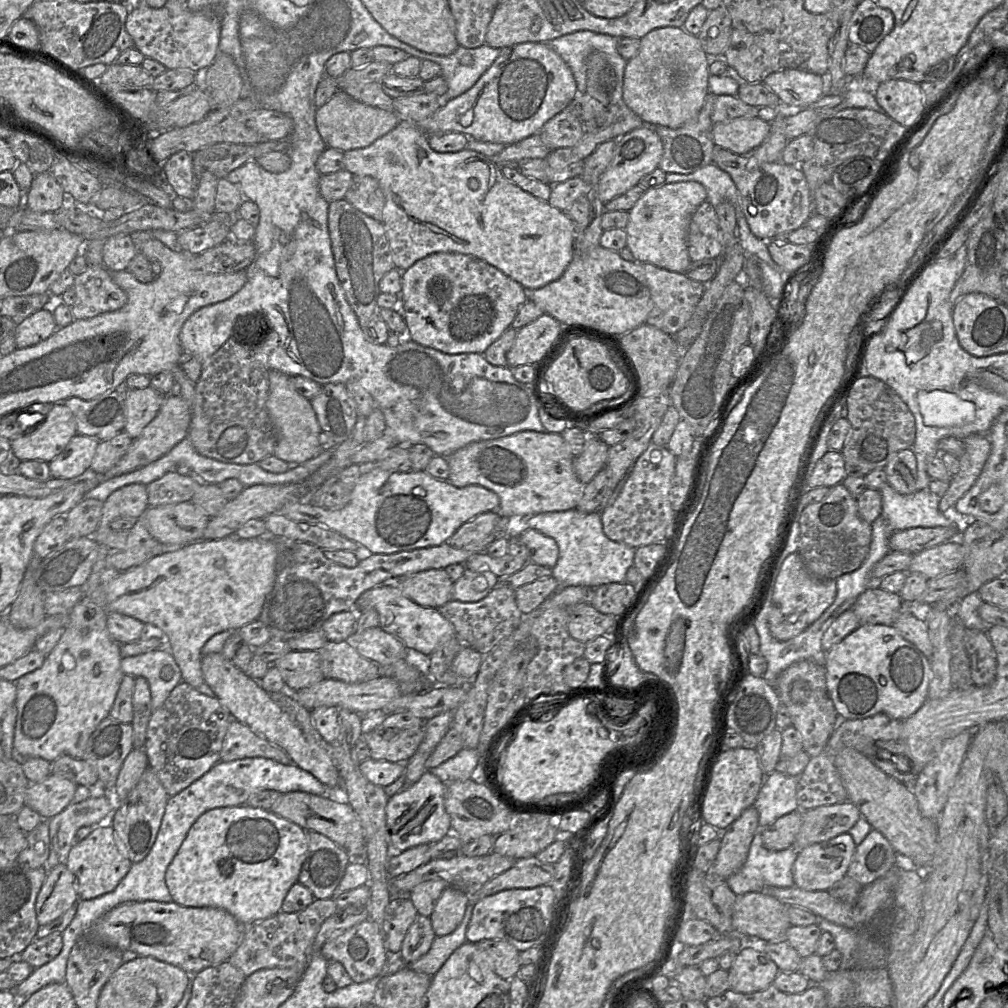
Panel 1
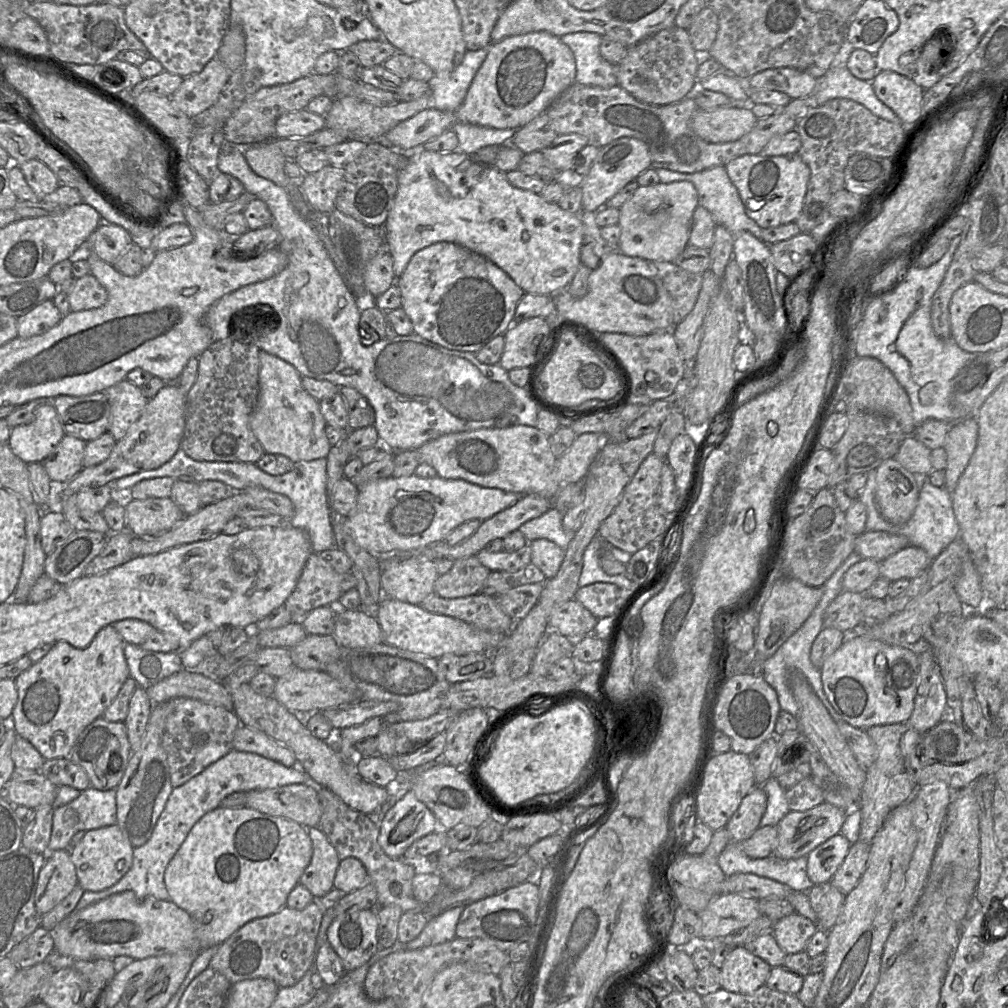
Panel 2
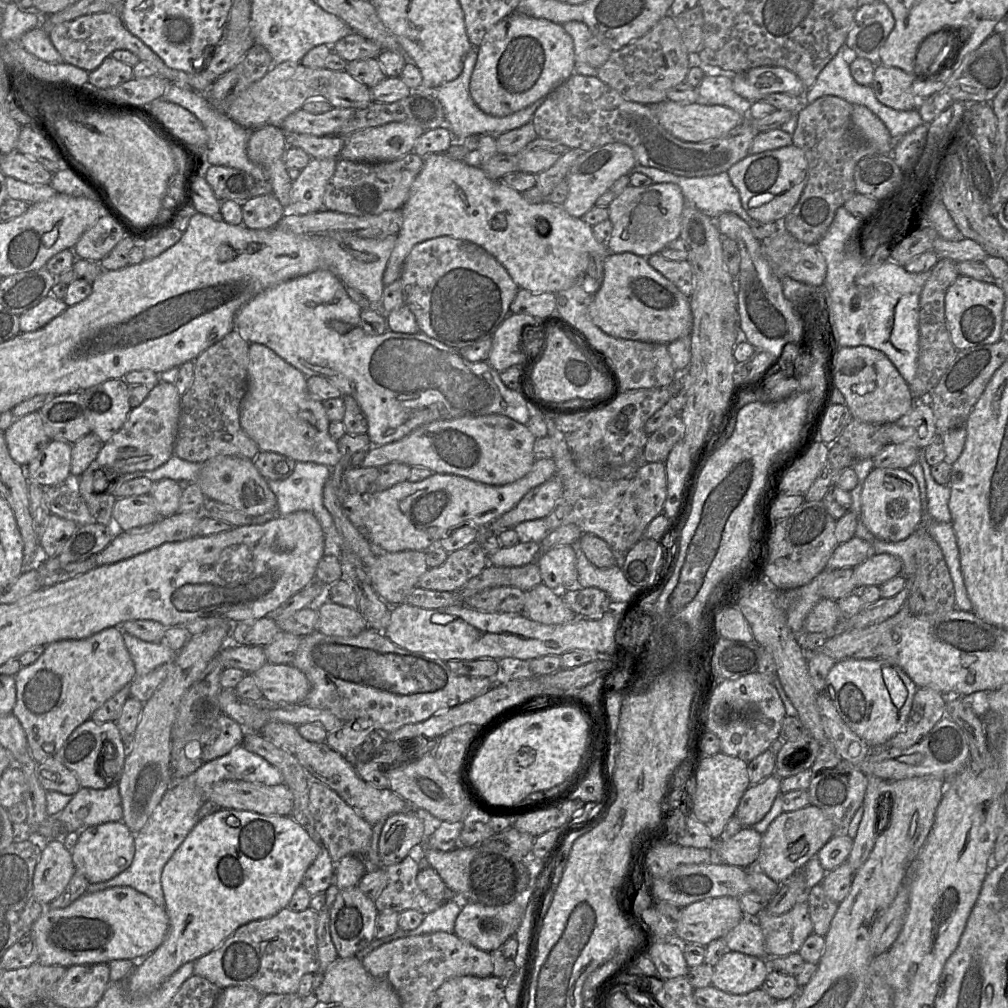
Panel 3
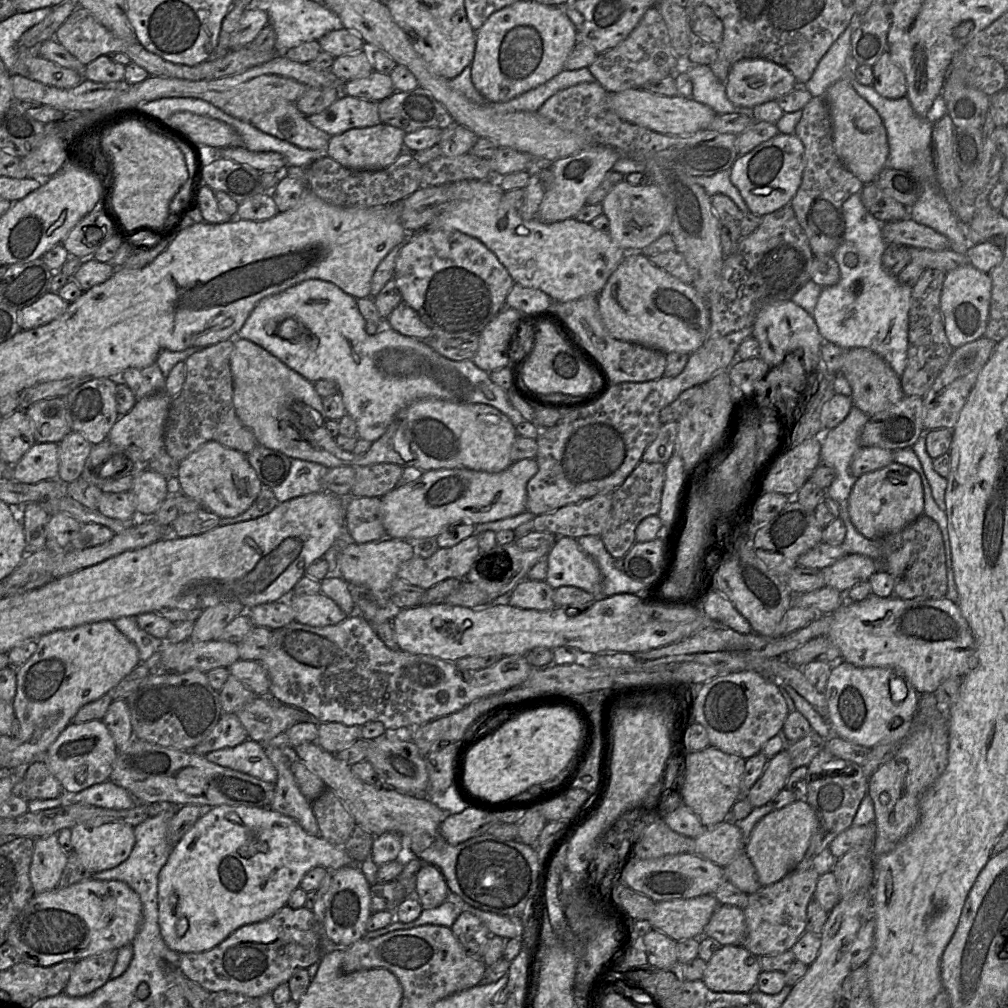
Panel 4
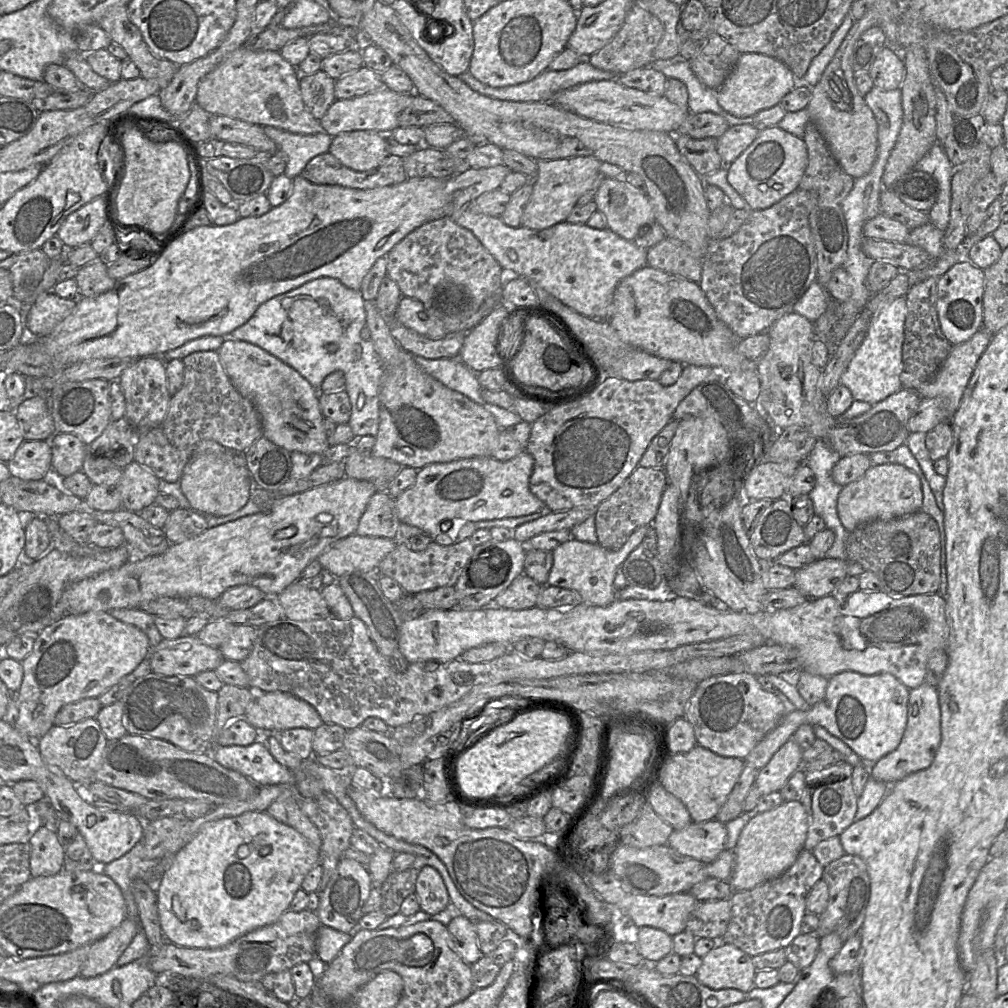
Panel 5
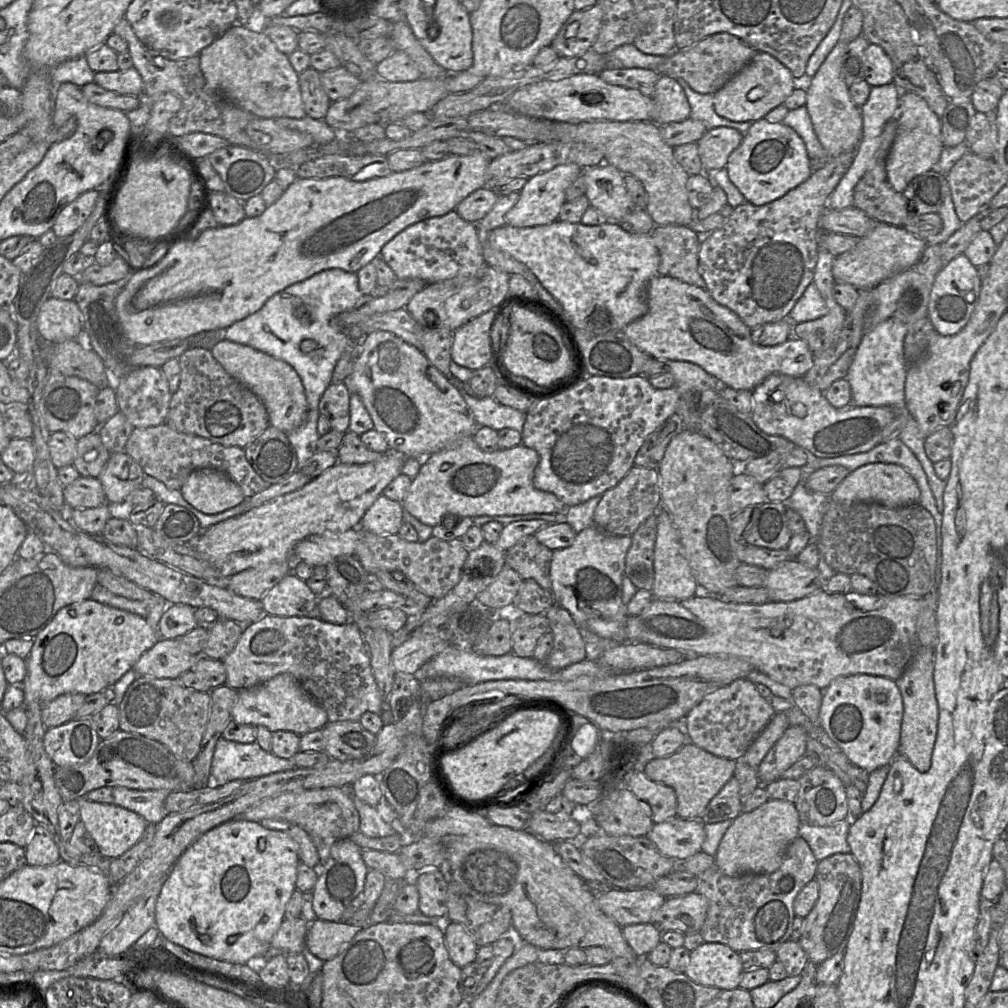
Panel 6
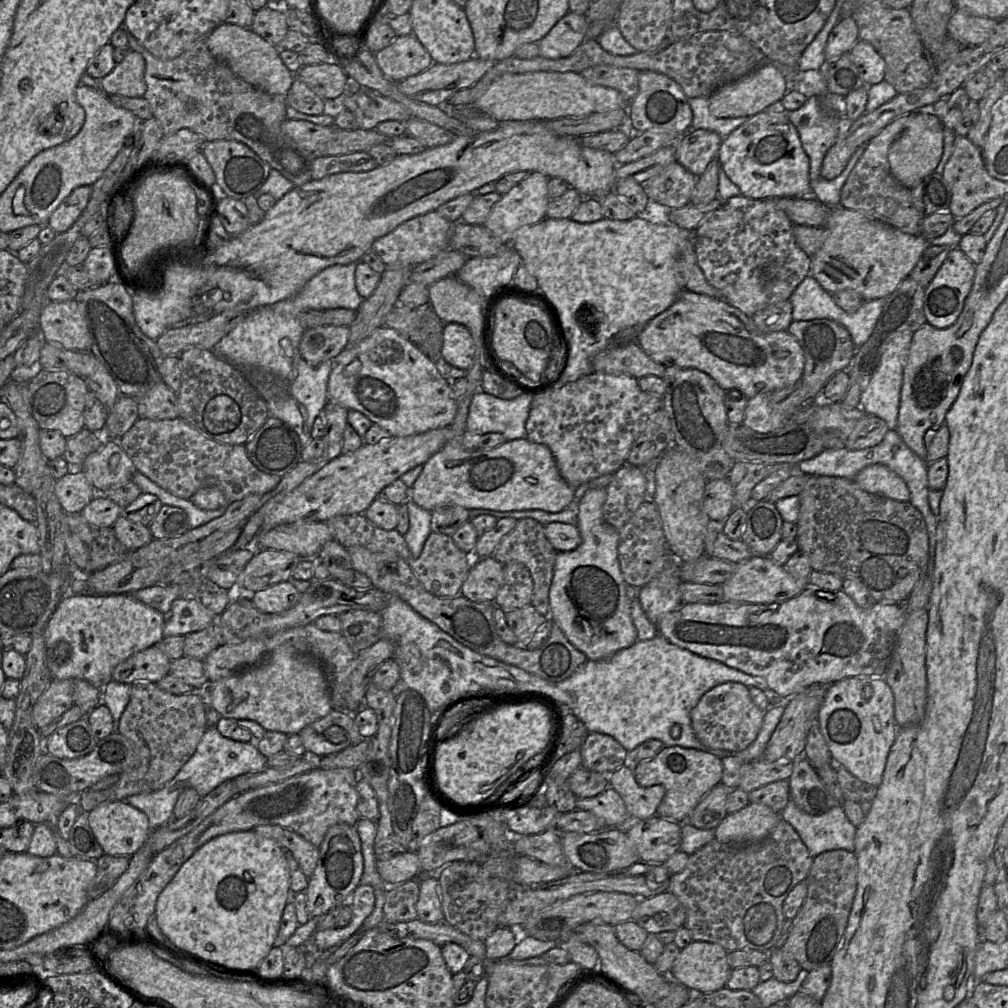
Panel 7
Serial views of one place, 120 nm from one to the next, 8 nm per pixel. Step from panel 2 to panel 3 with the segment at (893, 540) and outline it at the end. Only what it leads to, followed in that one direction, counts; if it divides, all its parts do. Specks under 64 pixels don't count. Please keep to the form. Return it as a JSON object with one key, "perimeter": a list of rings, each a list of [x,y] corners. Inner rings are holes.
{"perimeter":[[[854,536],[848,541],[838,544],[827,562],[826,570],[854,568],[873,555],[875,555],[875,551],[872,545]]]}

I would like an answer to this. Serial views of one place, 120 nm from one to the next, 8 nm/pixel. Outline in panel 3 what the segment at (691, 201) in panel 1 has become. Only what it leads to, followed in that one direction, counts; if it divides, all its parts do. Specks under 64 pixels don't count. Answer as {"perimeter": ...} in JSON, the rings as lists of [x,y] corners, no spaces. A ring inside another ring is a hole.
{"perimeter":[[[676,184],[628,185],[608,206],[612,223],[612,235],[606,242],[609,252],[629,252],[645,258],[658,254],[668,243],[680,237],[684,204],[685,197]]]}

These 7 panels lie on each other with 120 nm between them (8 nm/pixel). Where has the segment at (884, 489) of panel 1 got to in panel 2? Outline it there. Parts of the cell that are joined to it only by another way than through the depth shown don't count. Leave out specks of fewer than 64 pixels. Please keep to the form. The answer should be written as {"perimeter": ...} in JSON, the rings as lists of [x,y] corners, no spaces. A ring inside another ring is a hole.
{"perimeter":[[[876,470],[868,472],[867,482],[862,491],[858,493],[858,499],[865,505],[867,511],[866,531],[883,531],[892,534],[904,535],[910,545],[920,547],[931,557],[932,561],[954,540],[960,536],[960,526],[956,520],[951,493],[945,487],[936,487],[925,477],[925,483],[919,492],[918,503],[912,517],[902,525],[895,525],[882,517],[877,509],[876,496]]]}

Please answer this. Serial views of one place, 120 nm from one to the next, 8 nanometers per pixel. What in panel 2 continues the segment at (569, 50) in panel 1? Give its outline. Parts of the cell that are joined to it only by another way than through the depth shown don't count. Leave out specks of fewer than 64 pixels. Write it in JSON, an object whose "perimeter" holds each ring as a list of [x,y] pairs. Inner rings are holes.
{"perimeter":[[[592,32],[565,34],[559,39],[573,52],[576,63],[575,82],[601,88],[617,85],[615,65],[602,58],[599,46],[602,37]]]}

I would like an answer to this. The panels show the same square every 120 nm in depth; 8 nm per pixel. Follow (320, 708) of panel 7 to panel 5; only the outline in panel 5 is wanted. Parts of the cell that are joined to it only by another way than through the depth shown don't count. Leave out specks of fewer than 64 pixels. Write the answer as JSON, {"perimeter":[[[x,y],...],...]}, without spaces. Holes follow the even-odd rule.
{"perimeter":[[[281,691],[256,692],[244,718],[261,733],[280,733],[291,728],[315,730],[324,723],[311,704]]]}

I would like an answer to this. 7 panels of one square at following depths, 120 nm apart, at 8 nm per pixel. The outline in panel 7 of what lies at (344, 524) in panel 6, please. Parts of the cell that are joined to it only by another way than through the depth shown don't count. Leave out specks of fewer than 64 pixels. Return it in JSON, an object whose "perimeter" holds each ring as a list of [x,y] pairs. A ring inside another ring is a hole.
{"perimeter":[[[450,426],[407,437],[391,436],[377,444],[364,443],[353,453],[341,453],[330,461],[324,461],[316,473],[265,516],[258,535],[300,520],[326,522],[336,516],[363,514],[385,487],[416,466],[423,466],[452,437]]]}

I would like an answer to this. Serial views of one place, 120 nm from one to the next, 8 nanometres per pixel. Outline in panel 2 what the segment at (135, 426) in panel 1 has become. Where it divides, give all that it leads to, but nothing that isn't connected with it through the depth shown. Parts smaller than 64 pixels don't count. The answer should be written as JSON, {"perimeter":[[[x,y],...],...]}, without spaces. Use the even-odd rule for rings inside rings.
{"perimeter":[[[127,379],[101,391],[110,404],[110,422],[108,432],[117,441],[122,439],[129,427],[140,417],[148,399],[143,395],[141,387]]]}

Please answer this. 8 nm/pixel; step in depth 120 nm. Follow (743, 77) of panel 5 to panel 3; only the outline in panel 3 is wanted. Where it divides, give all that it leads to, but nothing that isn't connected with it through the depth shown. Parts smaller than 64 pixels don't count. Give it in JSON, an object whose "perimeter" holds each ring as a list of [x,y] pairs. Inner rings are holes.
{"perimeter":[[[761,66],[736,73],[732,87],[739,96],[751,102],[764,100],[772,93],[802,97],[807,90],[796,74],[778,66]]]}

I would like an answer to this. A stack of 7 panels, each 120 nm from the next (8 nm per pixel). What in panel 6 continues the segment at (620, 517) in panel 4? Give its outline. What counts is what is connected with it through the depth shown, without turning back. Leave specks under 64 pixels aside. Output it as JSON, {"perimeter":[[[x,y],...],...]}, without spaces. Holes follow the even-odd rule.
{"perimeter":[[[633,466],[613,488],[607,490],[594,511],[594,524],[613,536],[632,536],[639,526],[661,507],[657,469]]]}

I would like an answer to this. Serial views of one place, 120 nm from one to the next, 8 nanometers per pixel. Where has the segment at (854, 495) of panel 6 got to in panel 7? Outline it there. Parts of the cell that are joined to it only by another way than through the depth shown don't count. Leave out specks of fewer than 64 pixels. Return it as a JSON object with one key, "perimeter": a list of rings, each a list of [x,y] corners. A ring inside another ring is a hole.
{"perimeter":[[[884,465],[863,468],[853,482],[862,490],[896,501],[909,501],[910,491],[905,481]]]}

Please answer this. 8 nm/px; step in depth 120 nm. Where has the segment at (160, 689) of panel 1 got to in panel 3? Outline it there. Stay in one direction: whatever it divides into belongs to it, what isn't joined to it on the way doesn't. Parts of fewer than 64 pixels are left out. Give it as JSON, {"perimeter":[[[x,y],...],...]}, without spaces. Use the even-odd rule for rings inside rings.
{"perimeter":[[[119,627],[125,646],[135,666],[136,676],[143,676],[158,666],[170,663],[176,652],[161,642],[146,642]]]}

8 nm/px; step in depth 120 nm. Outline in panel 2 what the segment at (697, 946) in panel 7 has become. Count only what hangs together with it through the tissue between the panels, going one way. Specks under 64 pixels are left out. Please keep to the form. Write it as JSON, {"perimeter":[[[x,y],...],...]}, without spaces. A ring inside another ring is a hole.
{"perimeter":[[[739,946],[730,950],[720,971],[722,989],[736,994],[751,994],[765,985],[771,966]]]}

